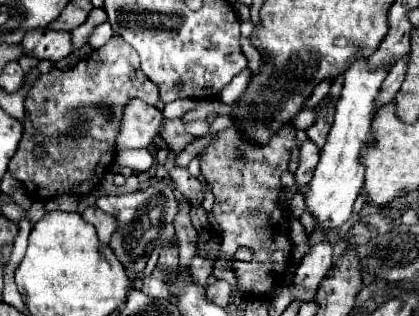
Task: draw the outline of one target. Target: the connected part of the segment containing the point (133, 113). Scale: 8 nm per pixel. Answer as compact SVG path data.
M135 98L125 106L121 132L117 136L117 150L149 148L159 136L163 114L159 108Z

